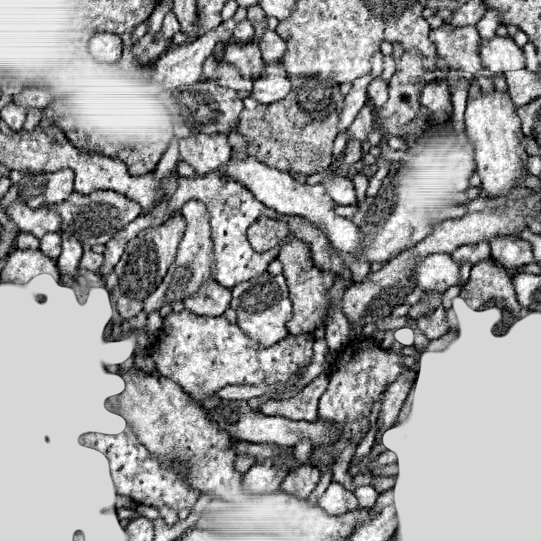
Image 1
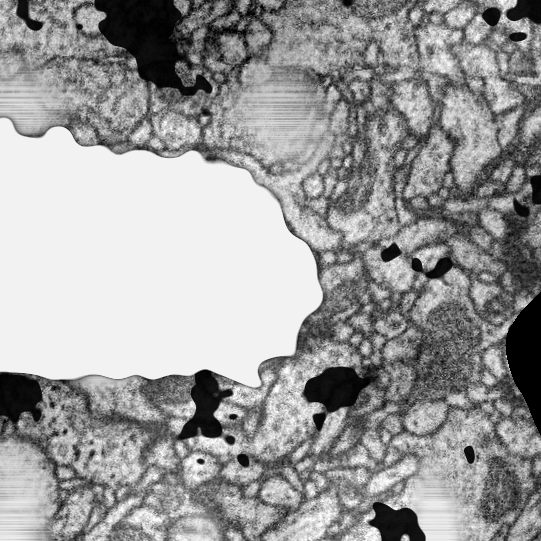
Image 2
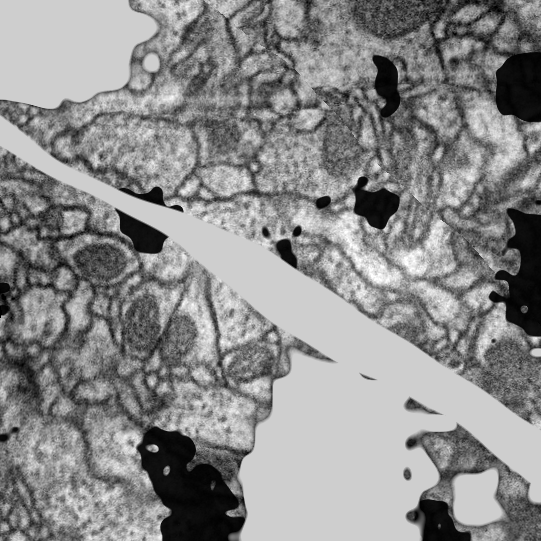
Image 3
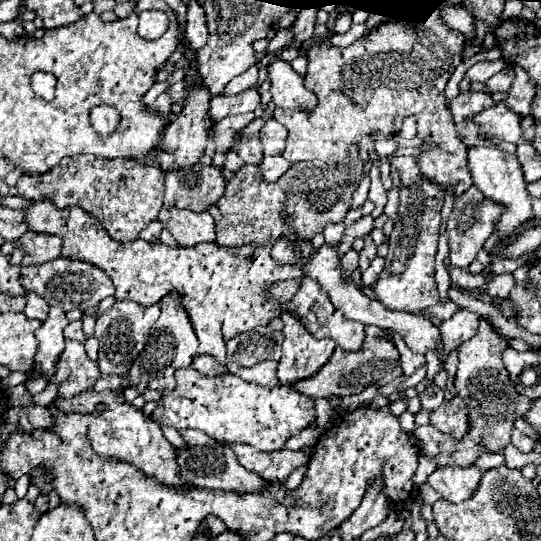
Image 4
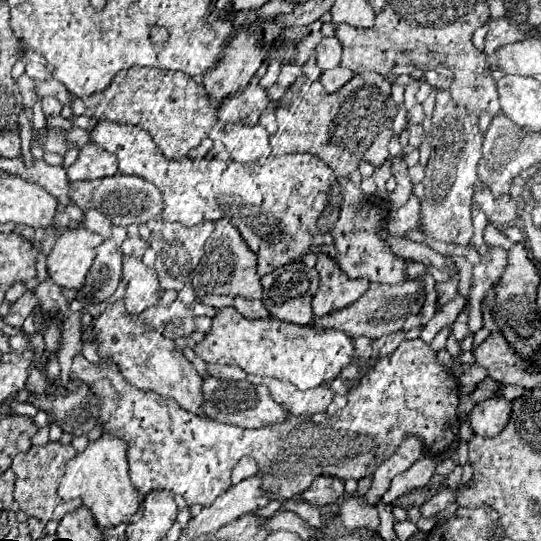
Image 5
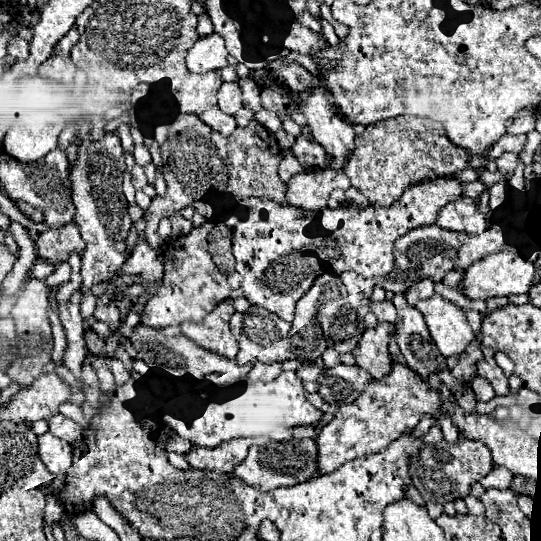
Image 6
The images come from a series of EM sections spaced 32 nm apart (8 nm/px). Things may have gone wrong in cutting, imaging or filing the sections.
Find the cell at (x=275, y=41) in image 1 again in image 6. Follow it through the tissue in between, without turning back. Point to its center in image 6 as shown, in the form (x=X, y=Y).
(x=228, y=97)

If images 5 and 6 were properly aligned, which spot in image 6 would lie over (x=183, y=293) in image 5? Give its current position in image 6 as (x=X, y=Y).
(x=336, y=357)

